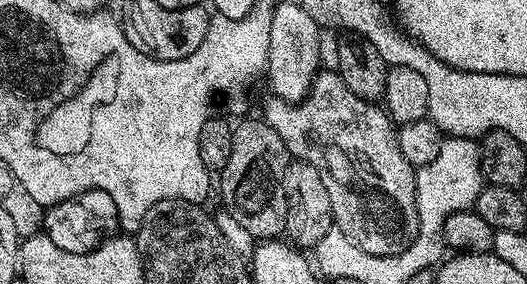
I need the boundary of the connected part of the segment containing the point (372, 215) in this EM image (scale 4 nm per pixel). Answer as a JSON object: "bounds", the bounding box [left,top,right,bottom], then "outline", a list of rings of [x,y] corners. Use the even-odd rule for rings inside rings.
{"bounds":[262,69,421,256],"outline":[[[320,69],[315,79],[311,82],[309,92],[300,102],[286,102],[284,98],[274,96],[268,97],[268,102],[263,106],[262,117],[271,125],[273,132],[277,132],[277,136],[281,136],[281,140],[285,140],[285,148],[291,153],[292,159],[300,162],[308,162],[313,164],[313,168],[317,168],[317,172],[321,172],[321,176],[325,180],[325,188],[329,192],[329,204],[331,205],[331,217],[334,225],[345,236],[349,236],[353,240],[353,244],[357,244],[357,248],[361,248],[365,253],[373,256],[389,256],[390,254],[404,253],[408,242],[415,237],[416,231],[419,229],[417,218],[421,216],[421,202],[415,197],[415,171],[416,167],[409,164],[409,160],[405,160],[405,156],[401,153],[399,147],[399,139],[397,137],[396,127],[387,116],[387,111],[382,105],[366,102],[361,96],[357,96],[357,92],[349,92],[349,84],[345,84],[345,80],[334,69]]]}

